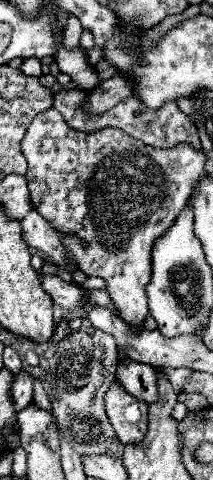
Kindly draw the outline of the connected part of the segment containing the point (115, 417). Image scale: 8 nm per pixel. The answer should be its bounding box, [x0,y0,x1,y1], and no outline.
[105,380,147,444]

